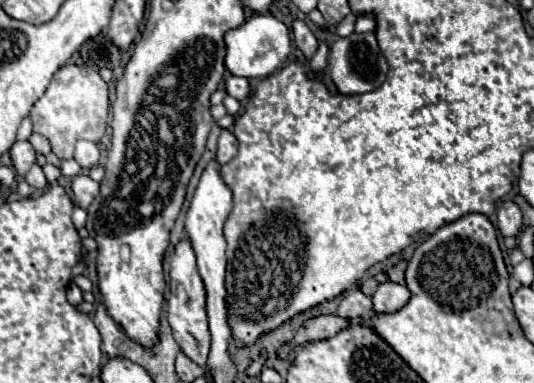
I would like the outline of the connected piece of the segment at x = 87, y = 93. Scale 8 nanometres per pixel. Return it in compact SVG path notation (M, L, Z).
M64 64L56 70L44 96L30 110L32 130L46 136L52 144L52 152L60 158L72 158L74 144L78 140L100 142L108 122L108 84L90 66Z

